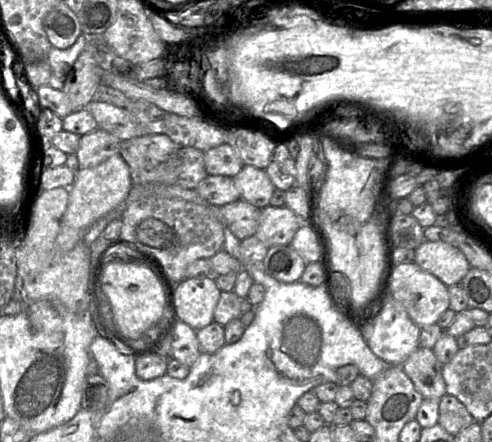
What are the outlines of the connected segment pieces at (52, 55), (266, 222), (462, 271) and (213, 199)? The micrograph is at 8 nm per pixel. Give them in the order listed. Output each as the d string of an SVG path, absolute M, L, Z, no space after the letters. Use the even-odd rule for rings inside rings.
M81 37L70 47L58 49L51 47L46 55L46 62L51 68L48 86L62 89L65 77L83 49L86 48L86 38Z
M266 206L261 209L255 236L268 248L291 243L301 221L288 207Z
M424 240L415 249L414 262L446 286L459 284L470 269L465 254L443 241Z
M207 175L195 190L204 200L219 207L240 199L233 177L229 176Z

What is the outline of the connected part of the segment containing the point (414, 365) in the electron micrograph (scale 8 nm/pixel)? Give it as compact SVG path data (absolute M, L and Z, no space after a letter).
M420 346L403 362L401 368L424 399L440 400L446 394L442 366L432 349Z

